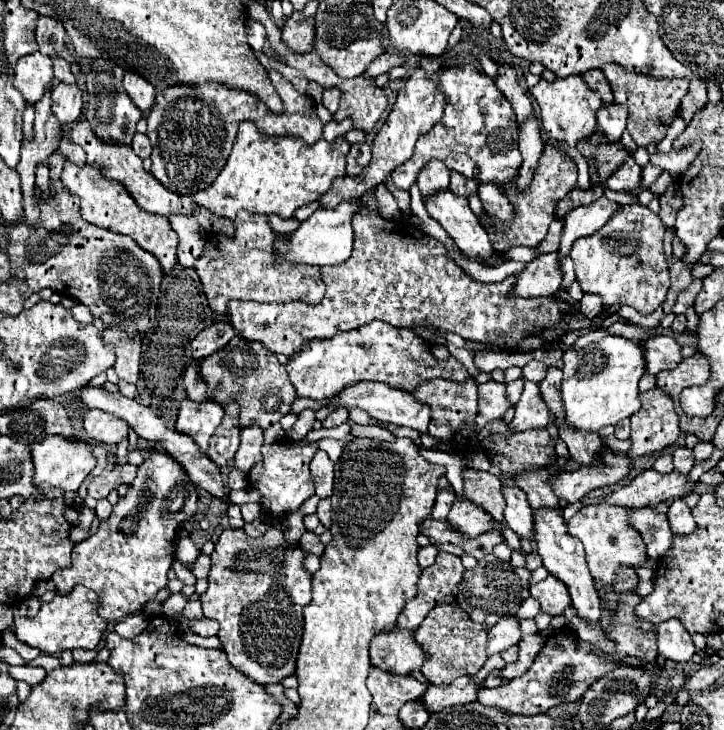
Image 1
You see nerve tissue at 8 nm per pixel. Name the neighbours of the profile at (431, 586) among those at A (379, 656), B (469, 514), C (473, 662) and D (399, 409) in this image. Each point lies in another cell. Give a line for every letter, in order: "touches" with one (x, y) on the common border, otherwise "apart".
A: touches (405, 628)
B: apart
C: touches (432, 609)
D: apart

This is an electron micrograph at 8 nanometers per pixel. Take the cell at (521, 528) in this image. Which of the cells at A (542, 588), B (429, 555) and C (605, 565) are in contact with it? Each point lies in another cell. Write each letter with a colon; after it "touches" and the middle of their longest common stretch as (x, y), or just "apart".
A: apart
B: apart
C: apart

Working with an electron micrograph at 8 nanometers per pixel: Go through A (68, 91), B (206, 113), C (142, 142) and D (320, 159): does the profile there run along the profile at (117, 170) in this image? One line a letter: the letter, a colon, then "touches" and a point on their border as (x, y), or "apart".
A: touches (71, 122)
B: touches (179, 193)
C: touches (135, 153)
D: touches (193, 200)

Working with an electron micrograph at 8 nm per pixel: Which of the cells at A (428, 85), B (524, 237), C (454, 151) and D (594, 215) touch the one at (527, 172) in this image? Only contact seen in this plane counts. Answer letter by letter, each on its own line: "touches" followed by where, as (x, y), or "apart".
A: apart
B: touches (533, 173)
C: touches (519, 151)
D: apart

